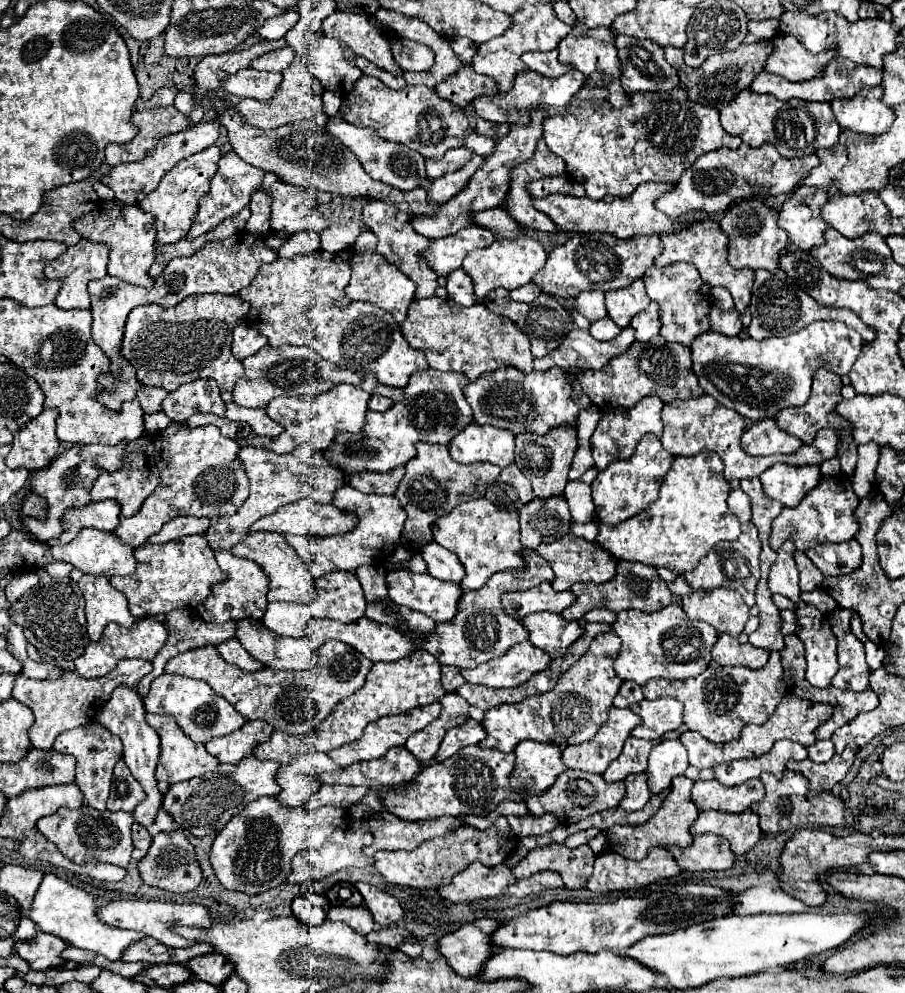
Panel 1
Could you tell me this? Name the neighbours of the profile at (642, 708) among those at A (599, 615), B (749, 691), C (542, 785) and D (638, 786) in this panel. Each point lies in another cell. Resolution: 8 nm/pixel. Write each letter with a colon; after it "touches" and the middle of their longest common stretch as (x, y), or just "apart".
A: apart
B: touches (670, 697)
C: apart
D: apart

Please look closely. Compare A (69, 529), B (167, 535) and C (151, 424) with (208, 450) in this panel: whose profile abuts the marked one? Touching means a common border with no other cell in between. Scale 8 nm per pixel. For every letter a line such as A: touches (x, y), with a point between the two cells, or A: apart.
A: touches (119, 523)
B: touches (176, 517)
C: touches (162, 430)

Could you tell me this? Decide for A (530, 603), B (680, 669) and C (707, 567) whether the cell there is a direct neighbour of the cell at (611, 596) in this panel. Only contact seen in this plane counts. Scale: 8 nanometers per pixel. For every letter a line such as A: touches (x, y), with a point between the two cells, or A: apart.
A: touches (574, 594)
B: touches (644, 611)
C: apart

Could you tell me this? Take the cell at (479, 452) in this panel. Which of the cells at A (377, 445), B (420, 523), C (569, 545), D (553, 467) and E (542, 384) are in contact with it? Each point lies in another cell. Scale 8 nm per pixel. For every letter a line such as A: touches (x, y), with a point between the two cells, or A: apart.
A: touches (460, 431)
B: touches (473, 462)
C: apart
D: touches (514, 449)
E: touches (496, 426)

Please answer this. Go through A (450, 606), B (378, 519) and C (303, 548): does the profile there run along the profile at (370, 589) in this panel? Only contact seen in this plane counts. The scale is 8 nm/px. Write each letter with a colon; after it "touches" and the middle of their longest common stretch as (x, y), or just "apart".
A: touches (386, 584)
B: touches (368, 565)
C: apart

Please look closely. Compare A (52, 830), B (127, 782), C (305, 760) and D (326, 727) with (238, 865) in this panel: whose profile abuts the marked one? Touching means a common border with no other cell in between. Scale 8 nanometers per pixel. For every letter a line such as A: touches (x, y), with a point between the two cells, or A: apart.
A: apart
B: apart
C: touches (287, 805)
D: apart

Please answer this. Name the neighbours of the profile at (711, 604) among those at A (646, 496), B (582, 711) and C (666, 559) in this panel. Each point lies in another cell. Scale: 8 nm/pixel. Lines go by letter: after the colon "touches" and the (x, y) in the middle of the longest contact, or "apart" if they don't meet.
A: apart
B: apart
C: apart

